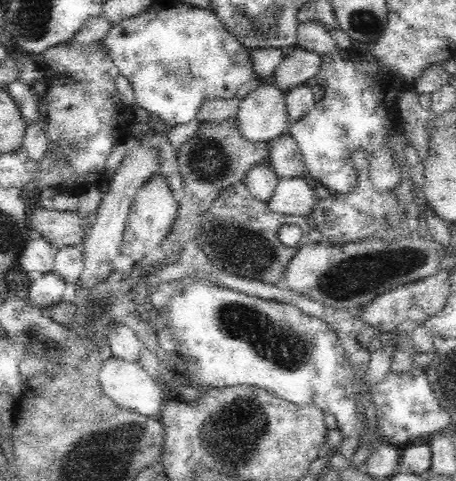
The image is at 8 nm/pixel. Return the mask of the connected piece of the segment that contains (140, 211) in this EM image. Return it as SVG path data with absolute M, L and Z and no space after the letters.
M156 171L138 189L134 200L130 204L119 254L130 256L136 262L140 262L142 256L146 256L148 248L152 248L154 244L160 244L167 238L176 220L178 209L179 202L172 196L172 190L168 187L168 182L159 171Z

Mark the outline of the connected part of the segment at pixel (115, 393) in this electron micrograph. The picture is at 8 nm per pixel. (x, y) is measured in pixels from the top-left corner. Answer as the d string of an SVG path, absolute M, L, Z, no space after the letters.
M112 356L103 361L98 374L98 382L104 394L119 408L138 412L146 417L159 416L167 399L164 387L159 384L159 380L151 377L137 362L123 358Z

